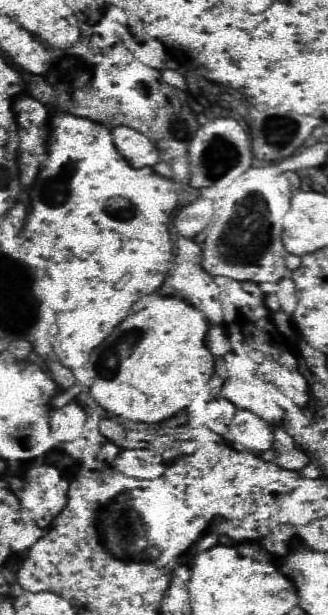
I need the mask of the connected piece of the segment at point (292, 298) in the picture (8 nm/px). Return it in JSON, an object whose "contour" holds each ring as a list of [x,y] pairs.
{"contour":[[[284,278],[280,284],[278,284],[278,298],[280,298],[280,310],[286,312],[288,316],[294,312],[296,308],[296,292],[294,292],[294,284],[290,278]]]}

